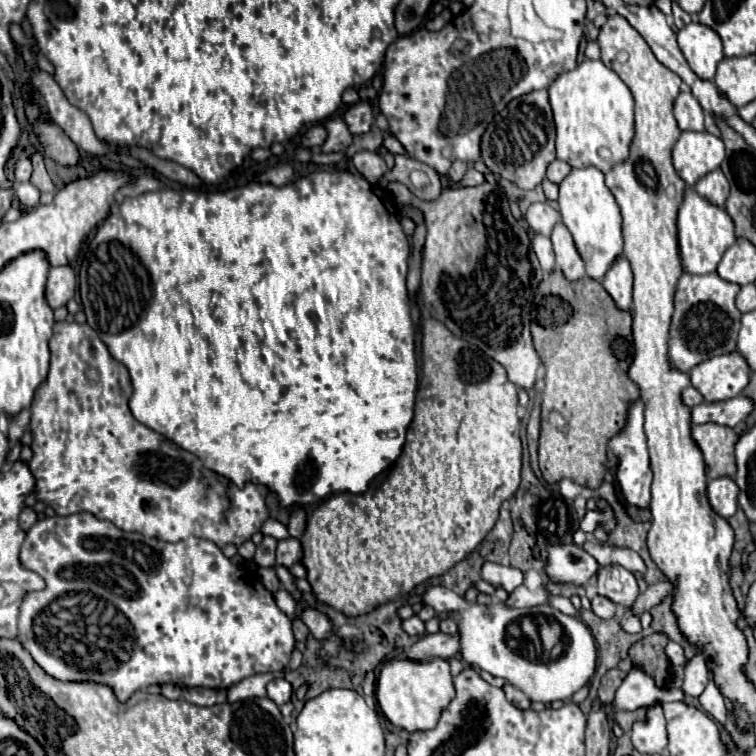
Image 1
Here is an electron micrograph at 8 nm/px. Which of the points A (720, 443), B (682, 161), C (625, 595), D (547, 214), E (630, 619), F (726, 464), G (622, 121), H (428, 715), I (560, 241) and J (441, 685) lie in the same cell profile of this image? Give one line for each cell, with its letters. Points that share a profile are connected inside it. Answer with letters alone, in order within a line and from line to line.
A F
B
C
D
E
G
H J
I

